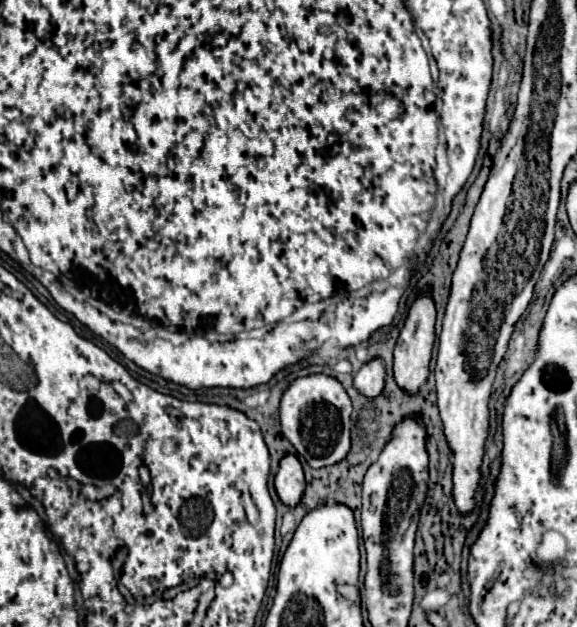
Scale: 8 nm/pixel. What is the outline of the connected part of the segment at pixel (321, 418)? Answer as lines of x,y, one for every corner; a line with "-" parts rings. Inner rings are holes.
308,375
296,379
282,395
280,423
284,437
312,469
340,463
350,451
350,413
352,403
338,379
328,375

